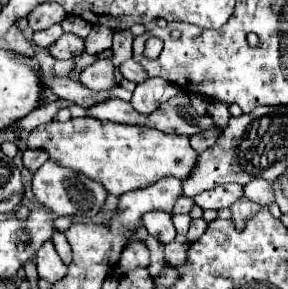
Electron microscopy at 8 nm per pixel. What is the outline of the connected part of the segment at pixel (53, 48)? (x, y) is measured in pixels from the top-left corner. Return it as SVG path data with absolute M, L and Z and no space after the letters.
M63 34L55 44L49 46L49 54L57 60L69 60L85 50L85 42L75 34Z

